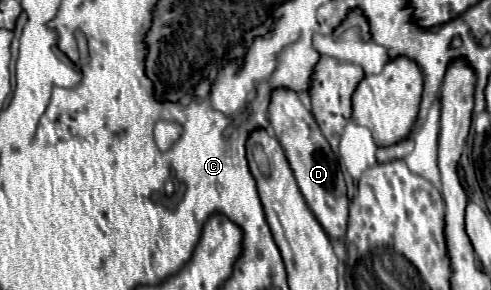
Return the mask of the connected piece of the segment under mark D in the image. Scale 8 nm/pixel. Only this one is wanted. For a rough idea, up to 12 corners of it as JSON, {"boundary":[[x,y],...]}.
{"boundary":[[295,91],[269,123],[309,209],[343,241],[349,199],[337,157]]}

